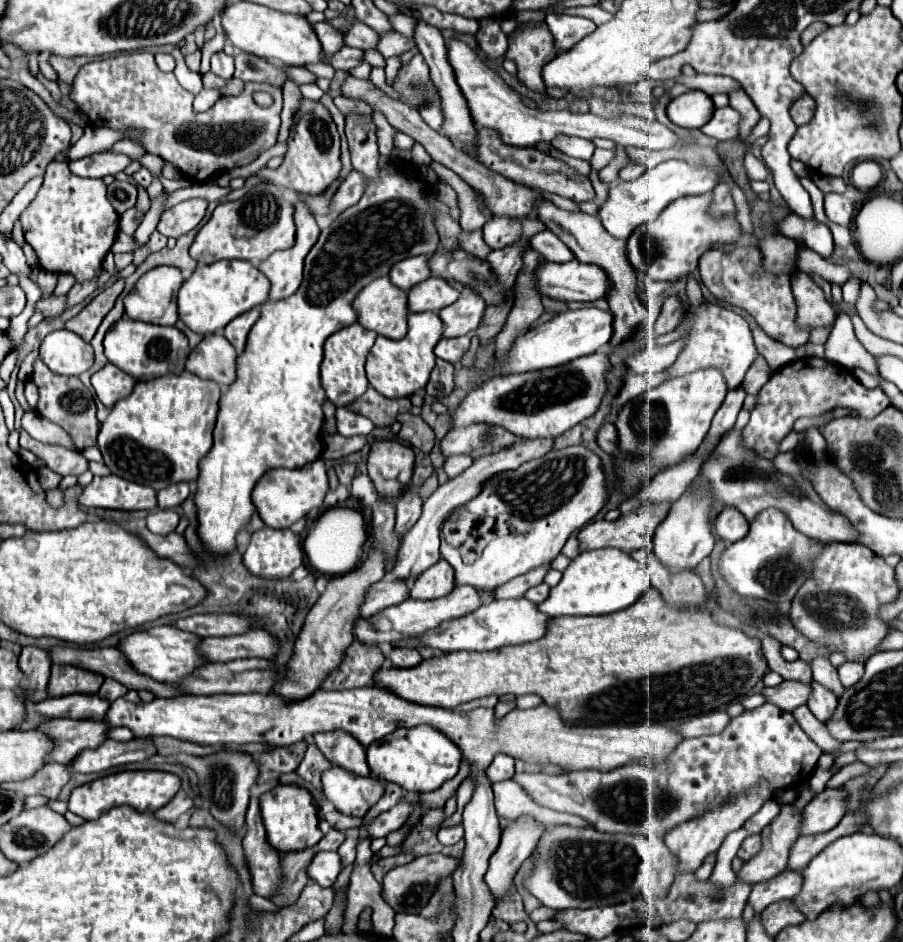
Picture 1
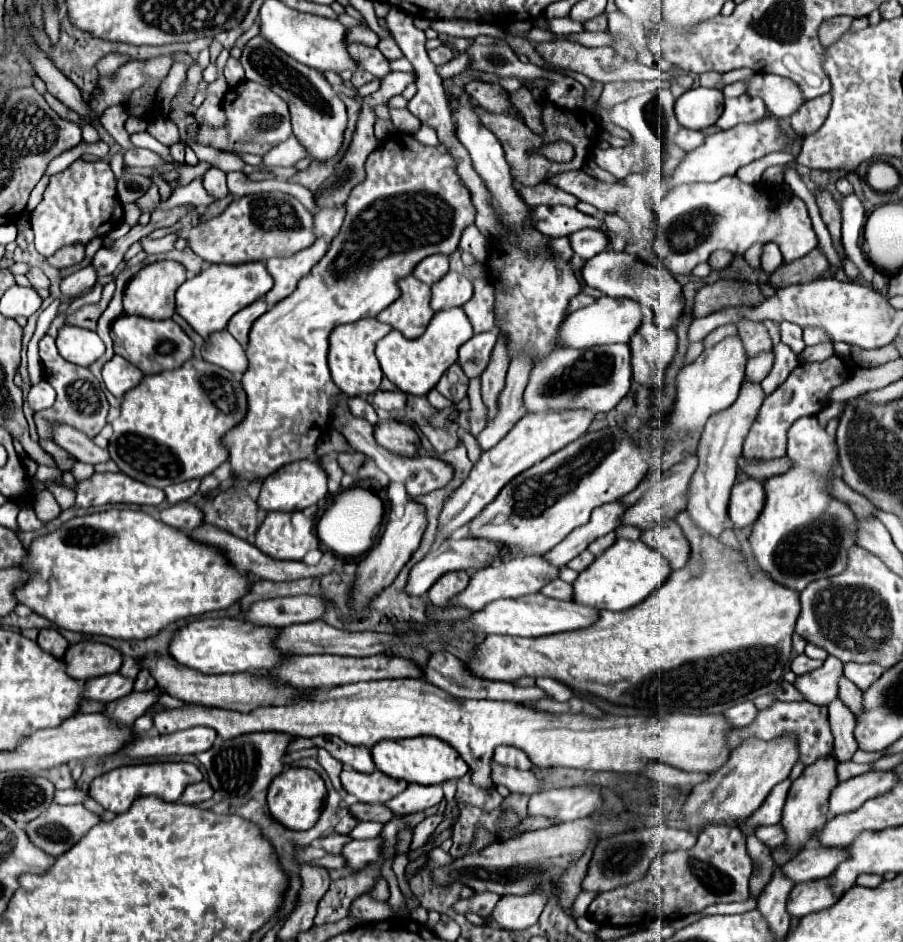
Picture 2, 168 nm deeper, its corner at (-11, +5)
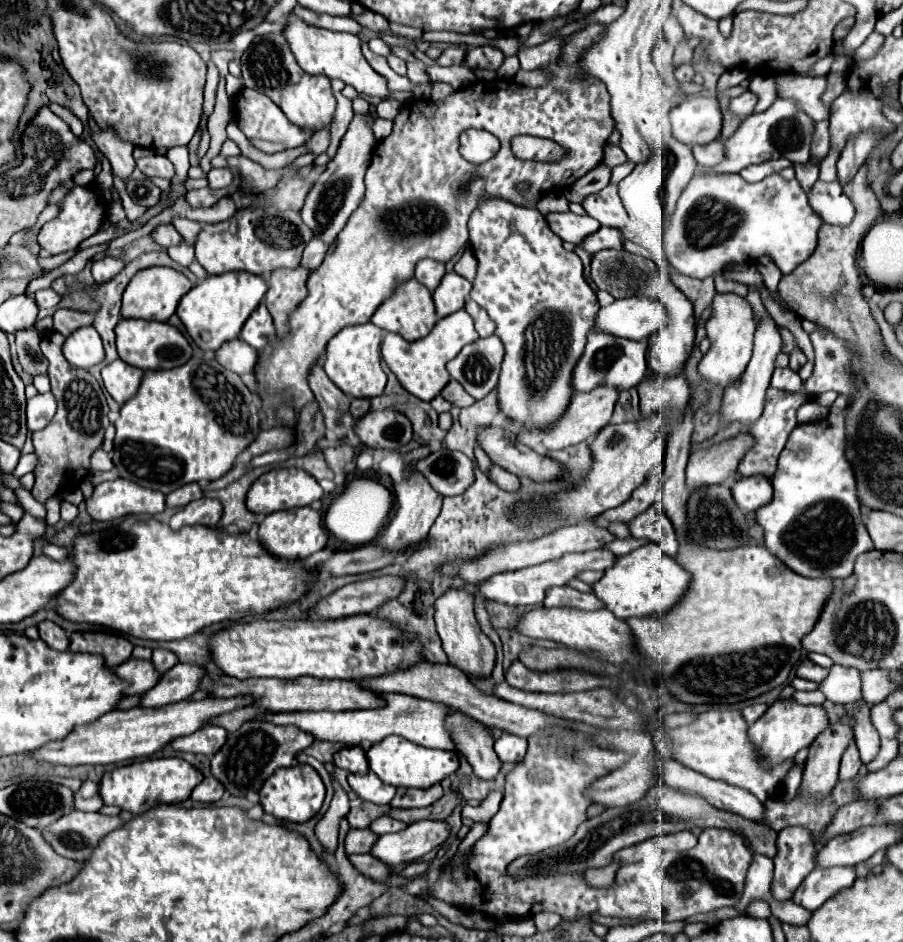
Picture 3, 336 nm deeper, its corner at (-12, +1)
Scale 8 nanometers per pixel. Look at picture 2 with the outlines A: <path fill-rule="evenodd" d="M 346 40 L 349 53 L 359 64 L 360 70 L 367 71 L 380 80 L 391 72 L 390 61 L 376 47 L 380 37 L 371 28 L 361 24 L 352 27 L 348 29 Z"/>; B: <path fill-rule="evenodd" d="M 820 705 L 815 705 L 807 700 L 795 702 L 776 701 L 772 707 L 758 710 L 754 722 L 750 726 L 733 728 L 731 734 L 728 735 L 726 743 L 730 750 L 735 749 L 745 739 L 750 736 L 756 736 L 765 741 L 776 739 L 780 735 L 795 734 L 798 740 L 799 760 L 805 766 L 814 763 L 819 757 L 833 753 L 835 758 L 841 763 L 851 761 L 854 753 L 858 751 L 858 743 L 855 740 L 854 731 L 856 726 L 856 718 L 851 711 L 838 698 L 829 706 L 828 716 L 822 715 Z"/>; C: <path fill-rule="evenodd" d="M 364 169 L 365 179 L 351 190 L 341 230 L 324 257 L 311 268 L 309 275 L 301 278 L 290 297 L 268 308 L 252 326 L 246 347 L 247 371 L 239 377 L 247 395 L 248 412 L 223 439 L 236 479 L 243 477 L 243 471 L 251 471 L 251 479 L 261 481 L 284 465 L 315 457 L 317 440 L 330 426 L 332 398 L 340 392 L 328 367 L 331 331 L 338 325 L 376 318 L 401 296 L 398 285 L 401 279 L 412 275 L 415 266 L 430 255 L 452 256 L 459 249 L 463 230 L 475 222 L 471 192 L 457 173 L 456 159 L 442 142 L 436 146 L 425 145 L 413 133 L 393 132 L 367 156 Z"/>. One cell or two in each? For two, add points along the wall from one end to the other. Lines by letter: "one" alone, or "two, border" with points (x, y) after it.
A: two, border (348, 44), (351, 41), (362, 41), (367, 45), (375, 46)
B: two, border (828, 716), (827, 720), (833, 738), (832, 752)
C: one

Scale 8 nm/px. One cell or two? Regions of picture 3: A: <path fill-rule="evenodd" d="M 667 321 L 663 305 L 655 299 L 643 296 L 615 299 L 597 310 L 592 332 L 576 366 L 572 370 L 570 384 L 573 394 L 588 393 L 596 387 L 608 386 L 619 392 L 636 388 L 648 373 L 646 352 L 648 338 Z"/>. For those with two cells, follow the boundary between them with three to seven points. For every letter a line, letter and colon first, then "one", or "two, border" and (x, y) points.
A: two, border (592, 332), (619, 337), (646, 341)

